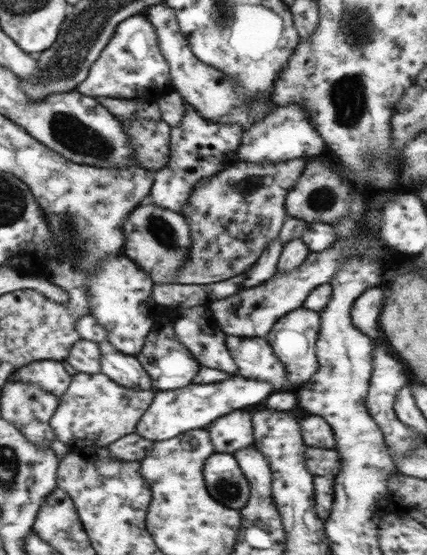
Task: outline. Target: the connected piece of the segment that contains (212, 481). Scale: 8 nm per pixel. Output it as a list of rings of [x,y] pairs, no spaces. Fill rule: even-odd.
[[[232,454],[210,455],[203,476],[210,496],[224,507],[241,510],[250,499],[250,482]]]

